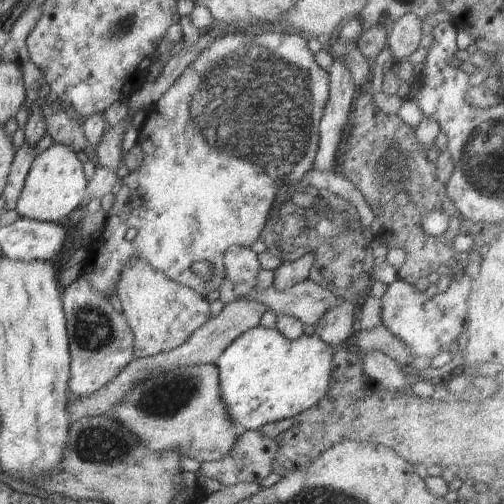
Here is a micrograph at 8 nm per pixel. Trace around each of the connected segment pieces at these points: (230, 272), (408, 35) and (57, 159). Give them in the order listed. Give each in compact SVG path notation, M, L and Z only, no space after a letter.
M236 246L227 248L223 254L225 264L225 276L234 284L244 281L254 284L258 271L262 269L257 254L250 246Z
M405 14L392 22L388 28L387 43L391 54L407 60L420 48L423 22L415 14Z
M54 143L32 161L15 210L25 219L60 223L80 207L87 194L87 183L83 164L76 153L65 144Z

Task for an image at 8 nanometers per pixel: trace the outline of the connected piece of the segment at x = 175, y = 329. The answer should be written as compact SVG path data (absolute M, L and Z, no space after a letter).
M132 259L121 270L116 289L121 312L134 333L134 359L148 358L183 345L212 316L206 298L155 271L144 259Z

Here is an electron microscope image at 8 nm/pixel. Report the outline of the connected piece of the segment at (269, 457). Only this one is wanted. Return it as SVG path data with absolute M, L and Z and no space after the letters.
M258 429L246 431L239 434L232 452L226 458L200 463L199 469L223 486L260 482L273 471L276 451L276 442Z

